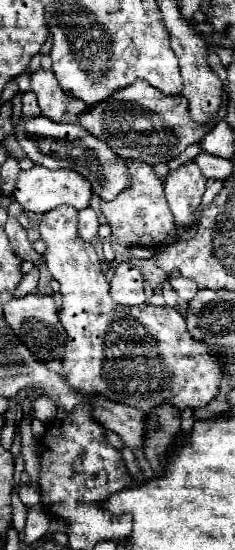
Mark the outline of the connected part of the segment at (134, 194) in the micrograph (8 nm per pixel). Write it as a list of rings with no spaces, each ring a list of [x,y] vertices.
[[[121,159],[121,161],[127,167],[131,183],[113,201],[105,201],[105,199],[99,201],[101,213],[107,219],[113,237],[121,245],[129,245],[129,247],[139,245],[139,247],[157,249],[159,245],[165,245],[165,241],[177,243],[181,237],[177,235],[177,225],[163,195],[163,179],[155,173],[155,167],[141,159]]]

